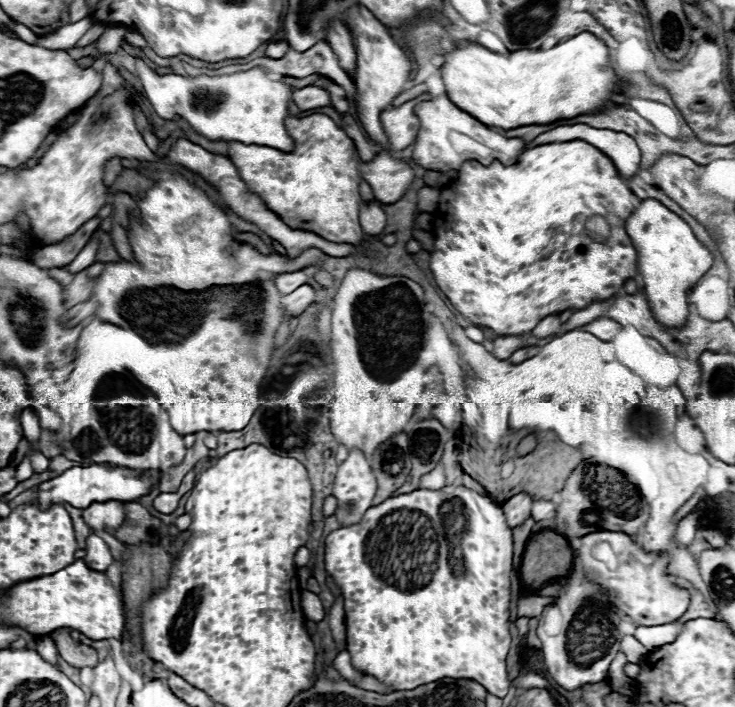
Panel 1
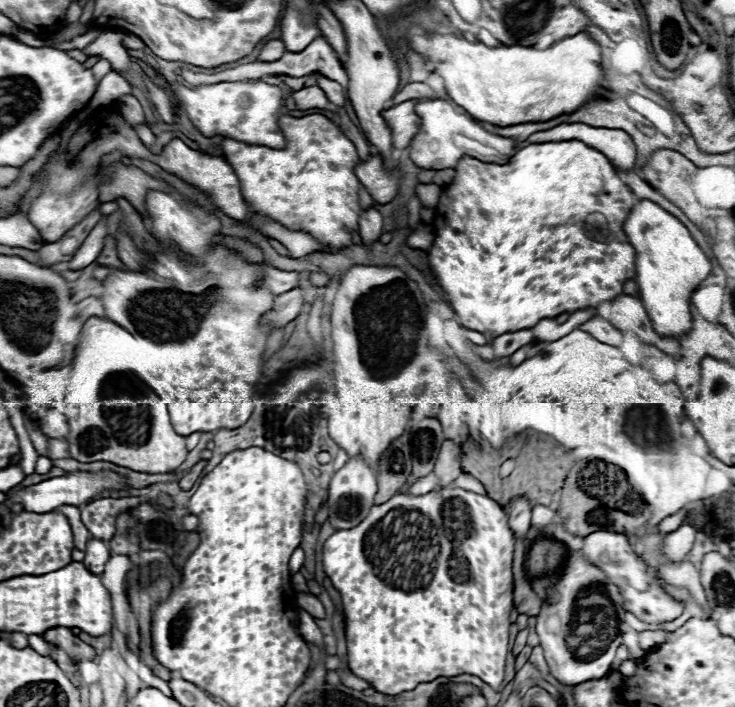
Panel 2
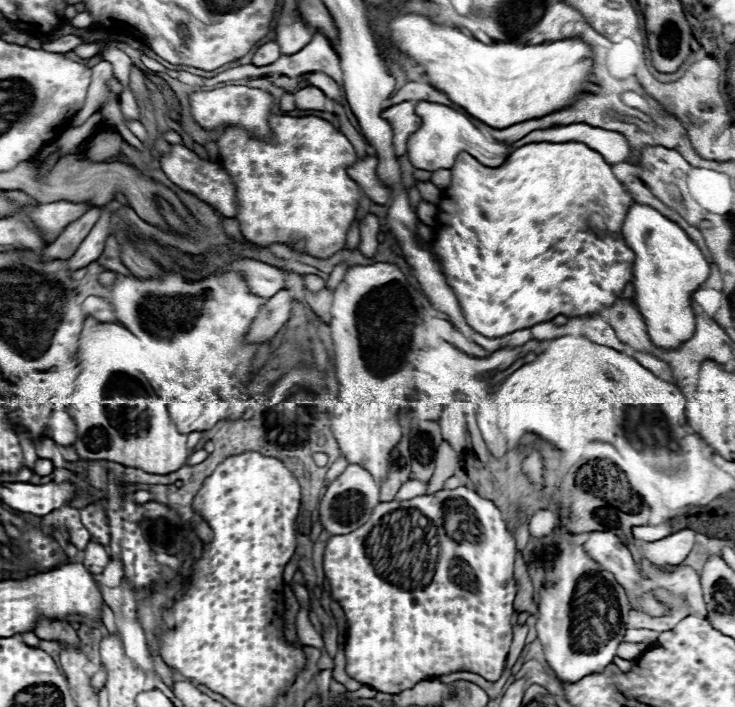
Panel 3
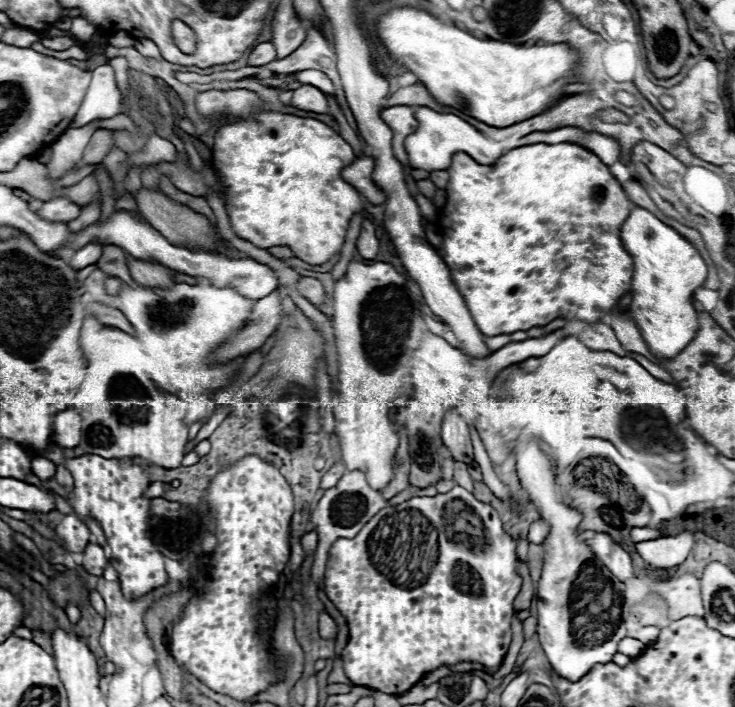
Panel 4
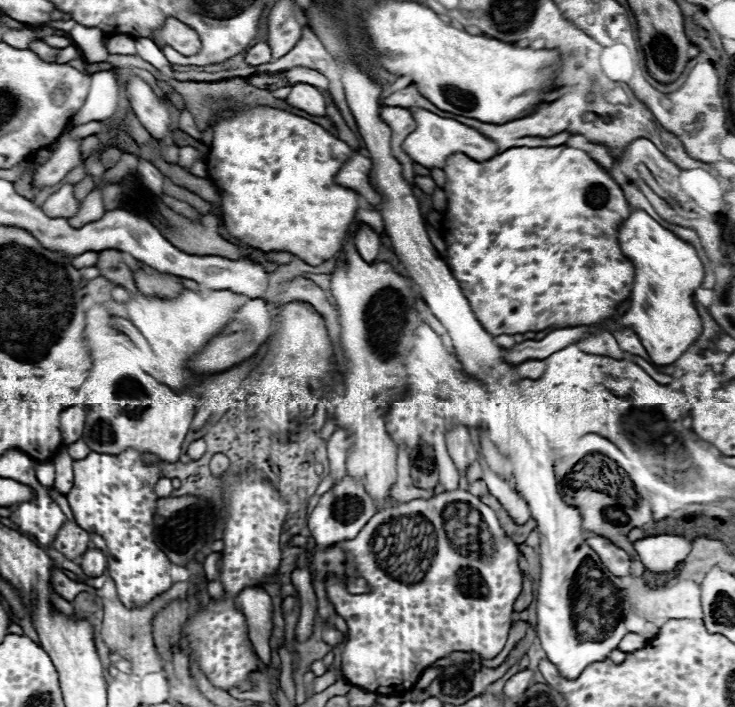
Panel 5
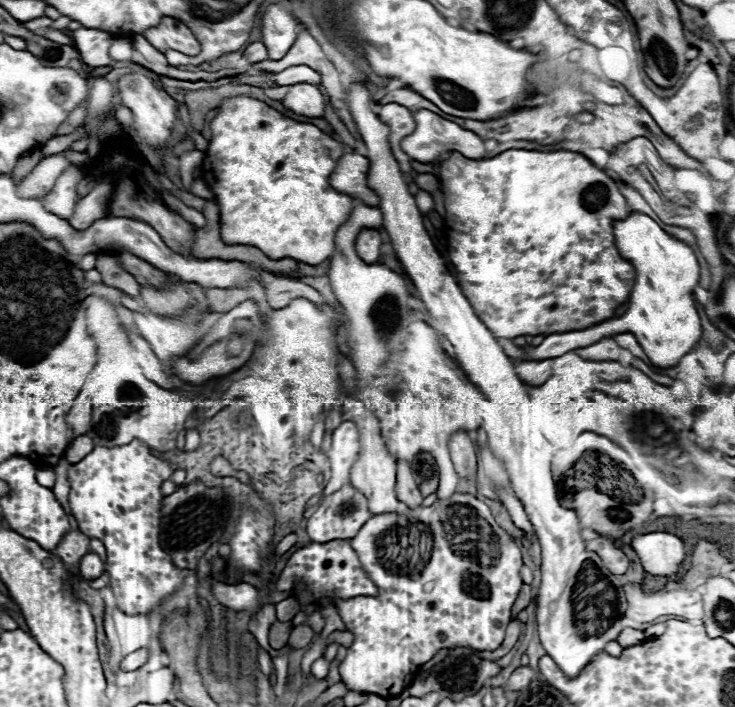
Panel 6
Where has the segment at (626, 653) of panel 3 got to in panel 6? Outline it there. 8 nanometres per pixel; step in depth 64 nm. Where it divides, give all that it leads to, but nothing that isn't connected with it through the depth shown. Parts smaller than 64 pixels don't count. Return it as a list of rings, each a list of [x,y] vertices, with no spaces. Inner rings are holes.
[[[624,628],[622,634],[620,634],[620,638],[618,638],[618,644],[620,644],[622,648],[630,648],[630,646],[638,646],[638,644],[642,644],[644,640],[646,640],[644,632],[640,632],[640,630],[632,630],[632,628]]]

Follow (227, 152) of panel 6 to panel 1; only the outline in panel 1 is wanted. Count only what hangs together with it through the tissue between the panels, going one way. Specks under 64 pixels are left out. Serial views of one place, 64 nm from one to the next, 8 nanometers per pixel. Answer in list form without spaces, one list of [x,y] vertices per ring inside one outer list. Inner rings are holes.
[[[312,114],[306,118],[286,118],[286,130],[294,140],[294,152],[290,156],[274,156],[274,148],[268,146],[254,146],[254,144],[240,144],[240,142],[230,142],[228,144],[228,158],[236,164],[242,180],[246,180],[246,186],[258,194],[264,204],[280,216],[284,224],[288,224],[294,230],[308,230],[314,232],[326,240],[342,242],[346,240],[348,244],[362,244],[364,242],[364,232],[358,222],[358,210],[362,204],[360,192],[358,192],[358,182],[360,182],[360,156],[356,152],[356,146],[352,138],[346,136],[346,132],[326,114]]]

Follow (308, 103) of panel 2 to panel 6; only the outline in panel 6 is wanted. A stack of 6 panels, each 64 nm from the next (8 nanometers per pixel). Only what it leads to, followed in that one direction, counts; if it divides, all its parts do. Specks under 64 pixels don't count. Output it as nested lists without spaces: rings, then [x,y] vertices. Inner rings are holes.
[[[292,84],[282,104],[302,116],[320,118],[324,114],[324,96],[312,84]]]

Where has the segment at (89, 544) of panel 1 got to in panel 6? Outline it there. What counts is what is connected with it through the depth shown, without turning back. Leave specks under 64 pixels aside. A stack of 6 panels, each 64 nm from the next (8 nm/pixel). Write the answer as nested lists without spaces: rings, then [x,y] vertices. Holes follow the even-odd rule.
[[[88,552],[82,560],[80,560],[80,572],[86,580],[94,580],[98,578],[102,572],[104,572],[104,562],[98,554],[94,552]]]

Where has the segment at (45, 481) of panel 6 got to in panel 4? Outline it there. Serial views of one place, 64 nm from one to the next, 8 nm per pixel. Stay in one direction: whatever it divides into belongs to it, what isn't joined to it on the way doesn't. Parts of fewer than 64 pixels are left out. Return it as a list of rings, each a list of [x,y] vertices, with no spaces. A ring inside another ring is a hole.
[[[36,456],[36,458],[32,458],[32,472],[40,480],[50,480],[54,476],[54,472],[56,472],[56,464],[46,460],[46,458],[42,458],[42,456]]]

